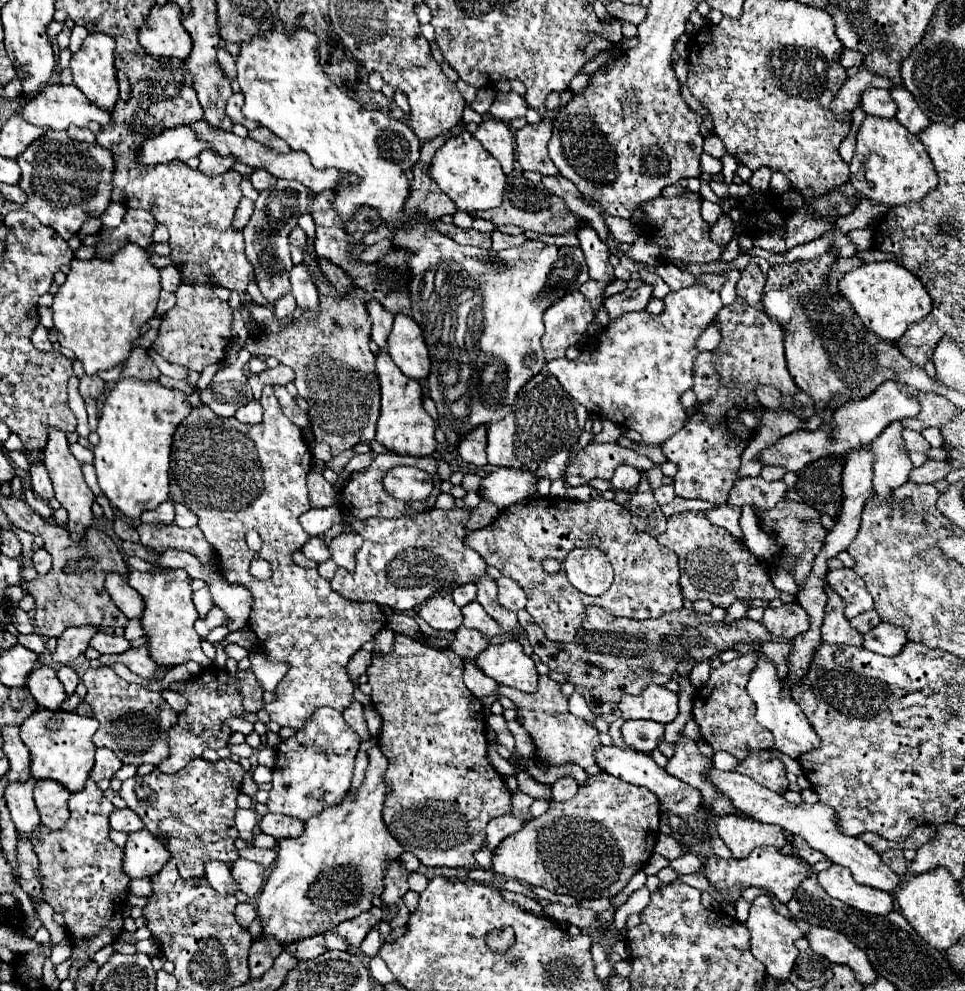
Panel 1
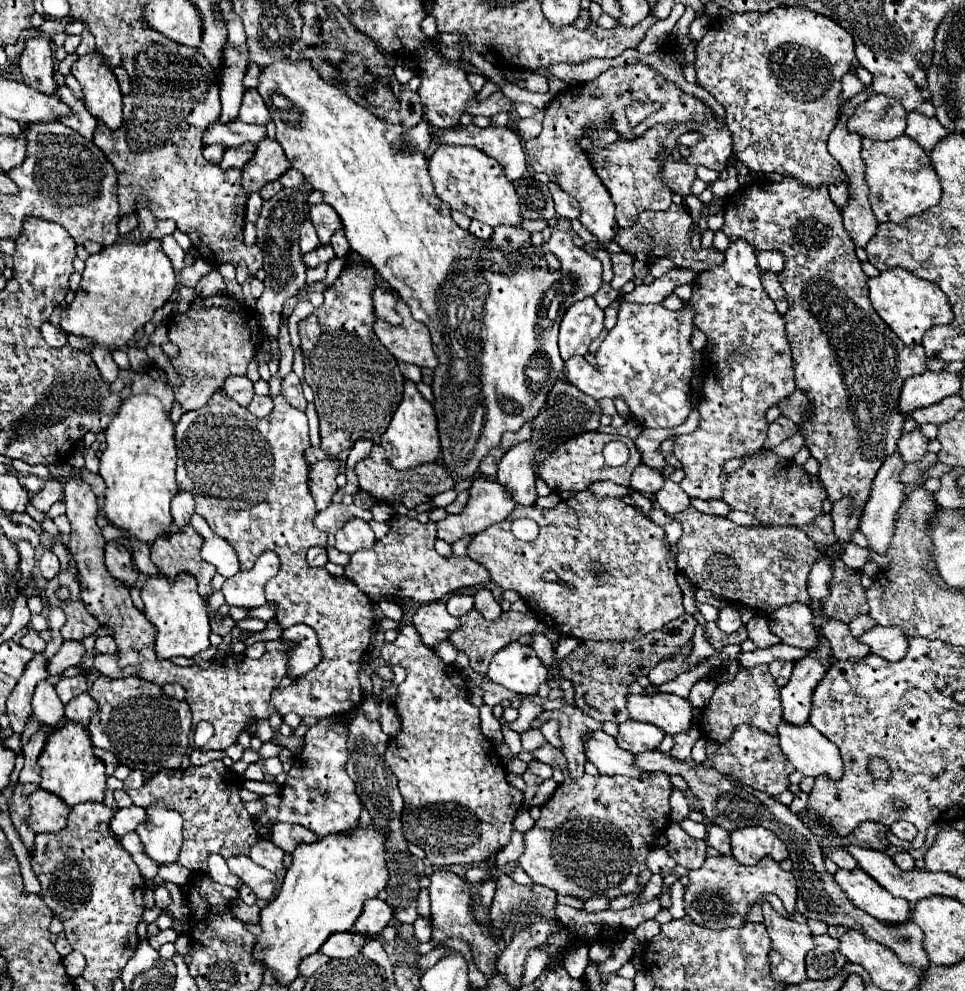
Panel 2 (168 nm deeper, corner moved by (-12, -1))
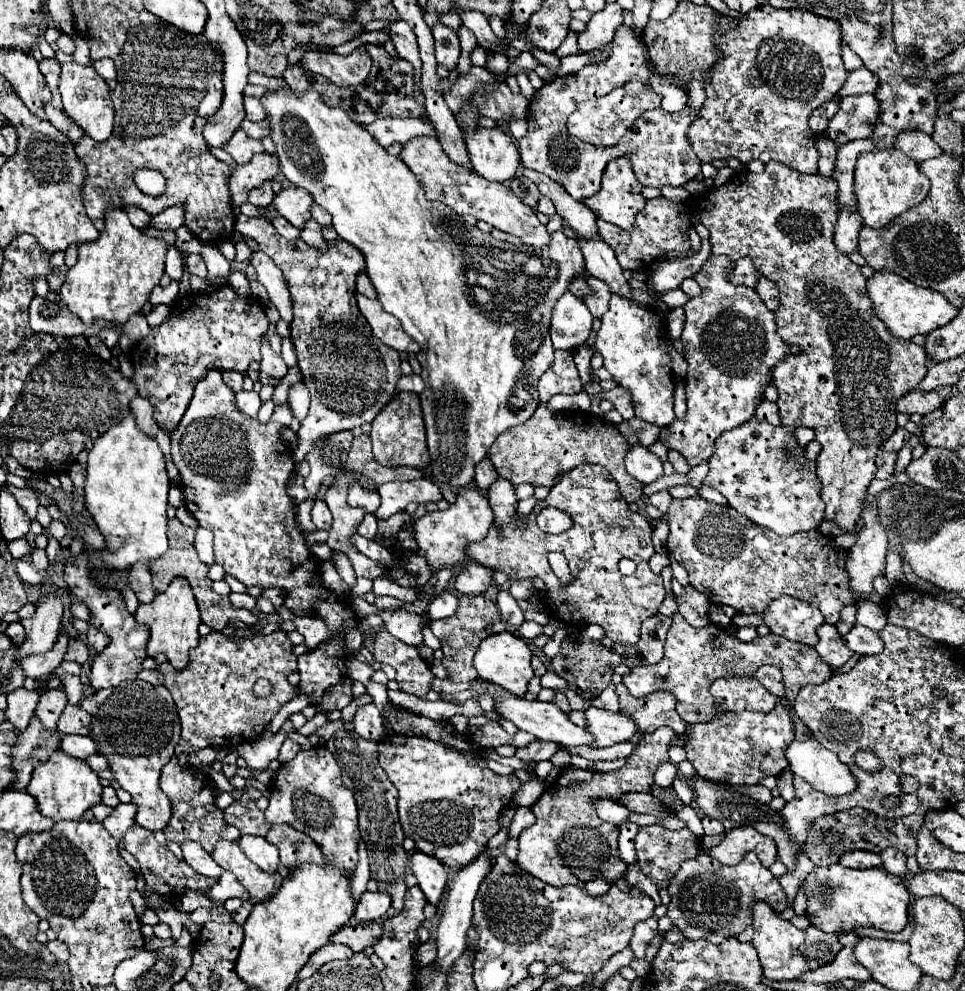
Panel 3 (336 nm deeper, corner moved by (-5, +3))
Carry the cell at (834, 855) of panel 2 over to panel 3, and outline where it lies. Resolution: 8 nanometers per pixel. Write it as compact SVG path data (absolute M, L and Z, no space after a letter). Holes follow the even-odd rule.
M848 851L840 857L838 863L852 867L852 869L866 869L866 867L880 867L882 865L880 855L870 853L870 851L852 851L852 853Z

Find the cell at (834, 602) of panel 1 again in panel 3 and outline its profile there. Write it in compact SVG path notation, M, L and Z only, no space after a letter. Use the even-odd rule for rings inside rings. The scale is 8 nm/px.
M830 623L820 625L820 627L818 627L818 637L820 637L820 641L818 641L814 647L816 647L818 655L820 655L828 665L832 665L832 667L842 667L842 665L854 655L854 651L850 651L850 649L844 645L844 641L842 641L842 637L840 637L840 633L836 631L834 625L830 625Z

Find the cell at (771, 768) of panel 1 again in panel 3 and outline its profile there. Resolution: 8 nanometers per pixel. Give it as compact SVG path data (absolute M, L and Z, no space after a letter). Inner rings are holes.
M778 703L770 713L722 713L718 715L718 719L712 719L708 723L688 725L686 735L690 737L684 745L686 759L694 765L700 777L742 787L756 785L764 777L778 775L788 767L784 749L794 741L794 721L790 709L784 703Z

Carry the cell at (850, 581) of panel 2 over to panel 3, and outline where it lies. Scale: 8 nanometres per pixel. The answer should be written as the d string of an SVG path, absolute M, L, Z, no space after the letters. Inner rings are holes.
M688 497L688 499L674 499L672 505L666 511L670 535L668 535L668 551L672 551L674 559L684 565L688 571L690 585L704 593L710 603L716 605L730 605L738 613L758 613L762 611L778 597L790 595L802 601L808 601L810 605L818 607L824 615L826 623L838 623L840 611L846 605L854 605L854 591L850 589L850 577L846 571L846 559L848 551L838 547L832 537L822 535L820 531L808 531L808 533L796 533L788 537L774 535L772 531L758 527L750 519L738 515L732 507L722 507L716 503L710 503L706 499Z

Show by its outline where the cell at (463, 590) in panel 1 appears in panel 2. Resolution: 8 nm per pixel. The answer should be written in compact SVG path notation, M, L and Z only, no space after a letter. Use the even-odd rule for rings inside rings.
M453 595L449 601L447 601L447 611L453 615L453 617L463 617L465 613L469 613L473 609L473 595Z

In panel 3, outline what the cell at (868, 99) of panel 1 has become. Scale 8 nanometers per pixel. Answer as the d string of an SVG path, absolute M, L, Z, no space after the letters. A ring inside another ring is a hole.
M872 93L844 97L840 101L838 113L832 117L828 125L828 135L838 145L856 139L870 139L874 135L878 117L880 117L880 103Z

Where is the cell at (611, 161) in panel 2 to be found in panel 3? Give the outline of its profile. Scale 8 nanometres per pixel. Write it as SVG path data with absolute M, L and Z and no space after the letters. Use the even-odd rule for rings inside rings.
M618 157L606 165L602 189L598 195L586 199L586 205L600 219L630 231L636 213L646 205L646 197L628 157Z

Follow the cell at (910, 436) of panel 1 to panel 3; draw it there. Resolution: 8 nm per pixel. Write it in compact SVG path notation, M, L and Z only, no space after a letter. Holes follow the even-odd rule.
M896 429L894 435L884 443L882 449L884 449L884 451L896 451L896 453L898 453L898 451L910 441L910 437L912 437L912 435L910 435L906 429Z

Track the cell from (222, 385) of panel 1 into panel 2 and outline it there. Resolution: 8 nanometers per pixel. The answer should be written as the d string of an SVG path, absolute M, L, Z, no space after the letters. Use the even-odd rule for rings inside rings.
M229 377L229 379L225 379L223 391L243 407L247 407L249 401L253 399L253 395L255 395L253 393L253 383L247 377Z

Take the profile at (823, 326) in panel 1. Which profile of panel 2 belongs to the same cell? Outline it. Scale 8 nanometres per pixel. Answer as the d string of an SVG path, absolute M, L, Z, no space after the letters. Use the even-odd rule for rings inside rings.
M793 177L783 181L751 183L737 189L725 199L725 225L723 233L733 239L745 239L751 247L767 247L785 255L785 267L779 273L779 283L787 293L789 311L783 315L787 339L793 351L795 387L801 389L811 403L811 417L799 423L805 445L819 461L819 479L827 489L831 503L849 497L851 511L865 507L869 487L881 463L897 451L905 415L897 411L901 383L913 375L927 371L927 355L921 345L903 345L901 339L887 327L869 303L867 275L857 261L855 245L843 227L841 211L831 201L827 187L805 187Z

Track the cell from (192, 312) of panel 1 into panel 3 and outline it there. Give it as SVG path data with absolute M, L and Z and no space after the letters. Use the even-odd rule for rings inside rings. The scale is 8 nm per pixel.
M228 285L212 293L180 297L162 321L158 333L150 333L132 355L134 383L140 395L154 395L158 425L172 431L182 419L196 383L210 369L246 373L252 361L260 361L260 337L268 329L264 307L254 297L238 297Z

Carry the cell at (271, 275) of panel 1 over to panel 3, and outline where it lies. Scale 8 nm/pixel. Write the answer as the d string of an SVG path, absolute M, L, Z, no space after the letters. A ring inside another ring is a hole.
M262 337L262 361L260 361L260 381L266 383L278 383L286 375L288 367L280 355L276 355L268 343L268 337Z

